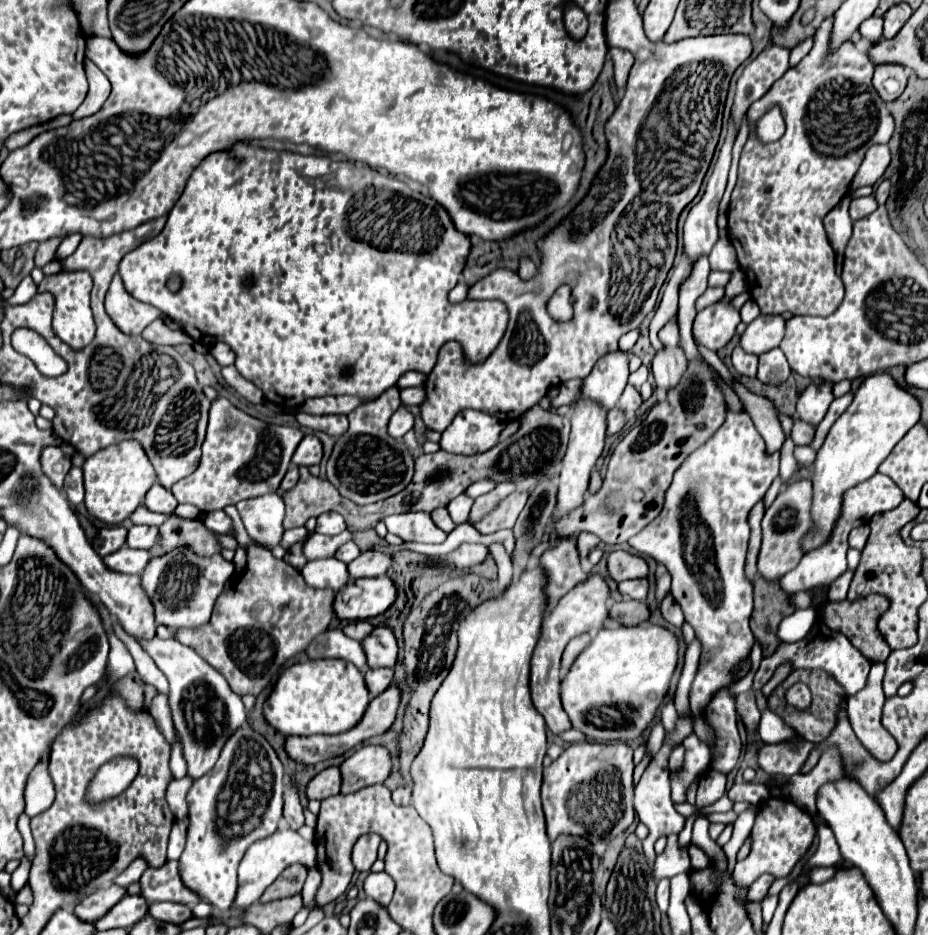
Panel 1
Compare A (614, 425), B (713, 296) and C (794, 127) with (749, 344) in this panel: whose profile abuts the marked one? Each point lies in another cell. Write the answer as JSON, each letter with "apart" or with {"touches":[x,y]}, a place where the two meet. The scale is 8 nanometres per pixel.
{"A":"apart","B":"apart","C":{"touches":[771,314]}}

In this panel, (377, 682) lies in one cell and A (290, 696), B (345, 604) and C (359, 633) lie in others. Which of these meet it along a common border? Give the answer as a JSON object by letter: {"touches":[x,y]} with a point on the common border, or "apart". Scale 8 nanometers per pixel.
{"A":{"touches":[365,686]},"B":"apart","C":"apart"}

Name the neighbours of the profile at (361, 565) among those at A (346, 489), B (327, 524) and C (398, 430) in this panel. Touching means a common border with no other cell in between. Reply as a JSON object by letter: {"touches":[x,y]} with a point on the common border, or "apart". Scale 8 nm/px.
{"A":"apart","B":"apart","C":"apart"}

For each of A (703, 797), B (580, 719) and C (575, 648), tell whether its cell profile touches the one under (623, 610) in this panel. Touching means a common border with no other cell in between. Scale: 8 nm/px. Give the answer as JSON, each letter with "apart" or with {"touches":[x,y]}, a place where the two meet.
{"A":"apart","B":{"touches":[627,625]},"C":"apart"}

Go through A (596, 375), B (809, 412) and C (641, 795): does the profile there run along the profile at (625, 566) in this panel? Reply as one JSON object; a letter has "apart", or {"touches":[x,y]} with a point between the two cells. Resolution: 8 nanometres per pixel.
{"A":"apart","B":"apart","C":{"touches":[637,554]}}

